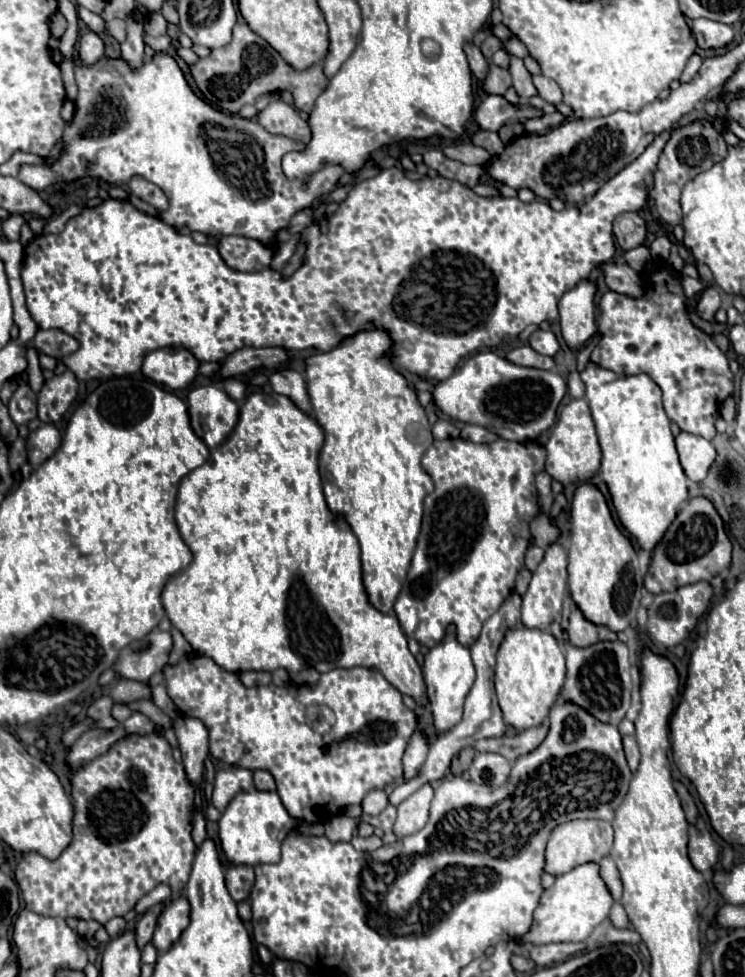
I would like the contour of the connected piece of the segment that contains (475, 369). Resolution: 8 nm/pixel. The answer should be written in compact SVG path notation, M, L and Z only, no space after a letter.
M493 351L473 355L449 379L437 383L433 397L437 407L453 419L487 427L501 439L533 441L555 423L557 407L567 391L561 375L555 371L541 371L515 365L501 359Z

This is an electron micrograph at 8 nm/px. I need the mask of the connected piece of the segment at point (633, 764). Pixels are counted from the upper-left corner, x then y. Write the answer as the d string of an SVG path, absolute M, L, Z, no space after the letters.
M633 735L623 737L623 749L625 749L627 763L629 763L631 771L637 771L637 767L639 767L639 747L637 747L637 741L635 741Z

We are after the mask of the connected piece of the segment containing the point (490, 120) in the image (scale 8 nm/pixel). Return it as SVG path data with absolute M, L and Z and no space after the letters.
M487 95L477 107L475 121L485 131L499 131L507 121L527 121L545 115L533 105L513 105L503 95Z

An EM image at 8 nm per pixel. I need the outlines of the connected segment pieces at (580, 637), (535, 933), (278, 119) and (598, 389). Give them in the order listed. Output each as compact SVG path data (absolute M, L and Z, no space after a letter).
M575 603L571 605L567 633L569 633L569 639L575 647L587 647L597 641L615 641L617 639L617 635L609 627L595 625L589 619L585 619L585 615L581 613L581 609Z
M583 863L581 867L573 867L565 875L559 875L551 889L545 889L541 901L533 913L533 925L527 935L519 941L525 943L555 943L555 941L585 941L591 931L609 917L613 905L613 897L603 877L599 875L597 863Z
M277 99L263 111L259 111L257 121L263 129L267 129L271 135L283 135L289 139L297 139L301 143L307 143L311 137L307 121L299 117L299 113L285 101Z
M593 361L587 363L587 367L581 371L581 379L587 387L585 397L589 401L593 421L597 427L599 445L603 451L599 475L605 479L609 493L613 497L615 509L621 517L621 523L627 527L627 531L637 537L643 549L653 549L657 541L663 537L667 527L677 515L677 505L681 505L687 499L687 479L685 471L681 471L681 463L677 459L677 449L671 433L671 421L663 409L661 403L661 389L653 379L645 373L639 375L617 375L615 371L609 371Z

